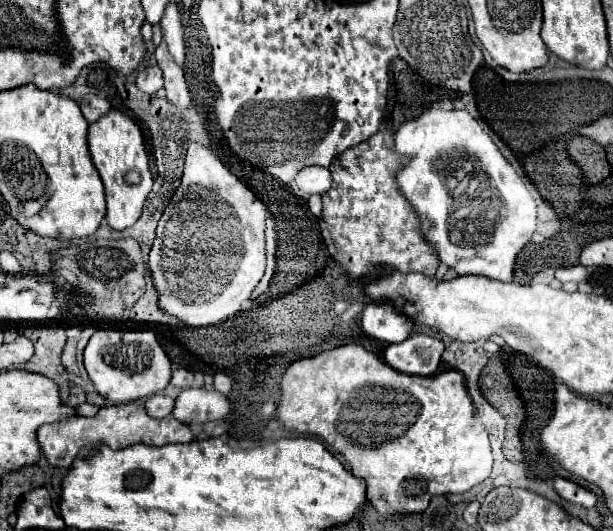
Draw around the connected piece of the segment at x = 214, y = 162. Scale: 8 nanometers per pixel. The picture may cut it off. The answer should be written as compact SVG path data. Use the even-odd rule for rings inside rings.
M190 143L182 183L158 221L148 255L160 311L176 317L186 327L210 327L236 317L266 269L264 221L268 215L268 207L212 149ZM194 197L202 197L202 201ZM198 213L200 217L196 217Z

